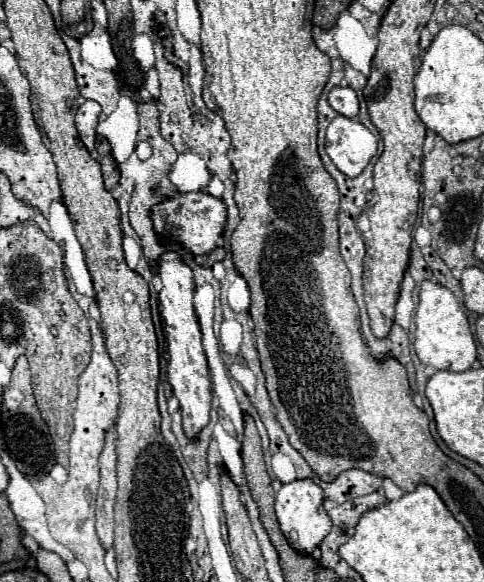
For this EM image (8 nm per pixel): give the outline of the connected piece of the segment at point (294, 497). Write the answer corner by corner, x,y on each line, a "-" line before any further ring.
310,478
282,484
280,492
276,494
276,516
280,522
282,534
286,536
288,544
296,552
302,552
302,556
310,556
314,552
314,548
318,548
320,542
328,536
328,532
332,528
332,522
322,506
322,500
324,500
322,488
316,486

